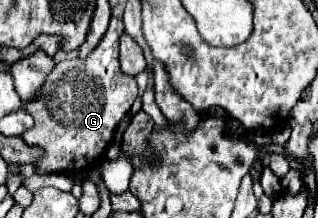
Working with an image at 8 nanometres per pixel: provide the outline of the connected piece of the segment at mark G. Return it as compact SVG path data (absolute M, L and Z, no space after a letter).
M112 16L108 32L96 50L86 60L82 60L80 66L72 66L72 60L58 62L46 78L46 84L42 86L36 100L26 104L26 110L34 118L34 128L26 130L22 138L28 144L38 144L46 150L42 160L36 164L38 174L86 172L112 142L118 122L138 96L136 78L120 70L118 38L122 34L122 20Z

